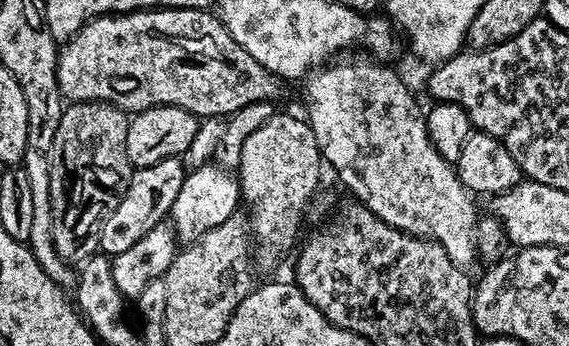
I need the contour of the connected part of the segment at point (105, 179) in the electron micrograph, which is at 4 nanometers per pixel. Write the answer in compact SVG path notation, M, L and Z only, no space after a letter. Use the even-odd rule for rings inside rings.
M109 102L69 103L61 114L60 125L53 140L50 158L49 194L53 206L53 244L57 254L66 262L80 264L100 248L99 234L106 217L119 204L120 195L127 190L134 167L127 156L127 124L129 115ZM72 173L70 198L64 197L63 187L68 185Z

